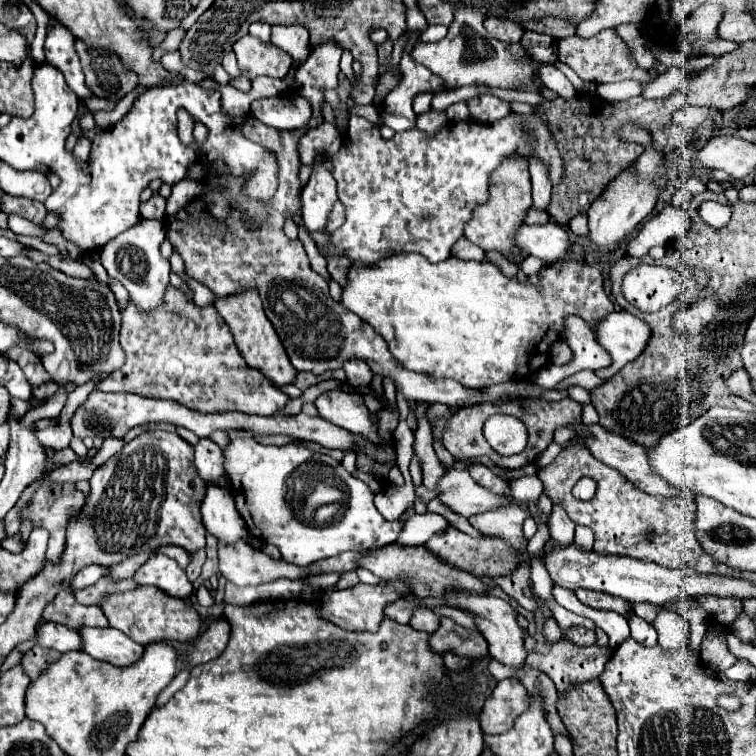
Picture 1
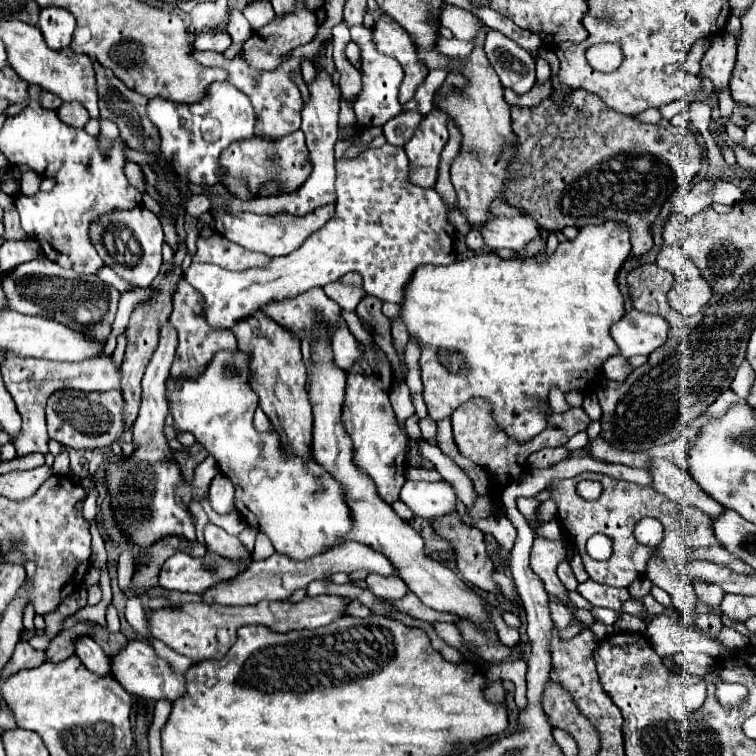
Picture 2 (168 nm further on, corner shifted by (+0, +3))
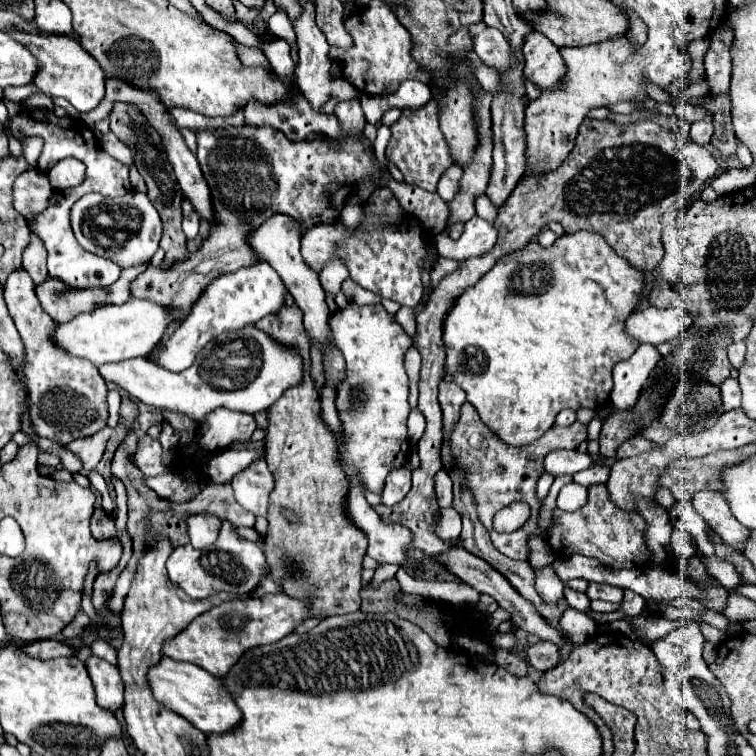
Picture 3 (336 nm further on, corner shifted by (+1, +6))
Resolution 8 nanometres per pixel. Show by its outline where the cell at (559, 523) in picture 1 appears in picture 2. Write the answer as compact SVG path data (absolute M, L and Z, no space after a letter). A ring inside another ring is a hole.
M564 558L564 560L558 564L556 572L558 572L560 582L562 582L568 590L576 590L578 582L576 582L576 578L574 578L574 572L572 572L572 566L570 566L570 560L568 560L568 558Z

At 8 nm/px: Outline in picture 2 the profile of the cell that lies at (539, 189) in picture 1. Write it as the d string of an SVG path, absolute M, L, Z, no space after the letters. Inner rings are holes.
M492 30L486 36L484 52L490 64L494 66L496 74L500 76L500 82L506 88L512 88L518 96L522 96L534 86L536 82L534 58L526 50L522 50L516 42Z

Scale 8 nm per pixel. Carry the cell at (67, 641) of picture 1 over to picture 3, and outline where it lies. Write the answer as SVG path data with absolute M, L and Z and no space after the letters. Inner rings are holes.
M91 655L87 661L87 671L89 671L89 677L95 687L97 705L113 715L119 715L125 705L123 681L121 681L119 669L109 665L107 661Z

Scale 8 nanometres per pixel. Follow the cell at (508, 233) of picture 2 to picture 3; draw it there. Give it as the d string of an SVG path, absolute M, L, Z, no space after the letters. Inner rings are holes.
M481 217L469 219L463 227L461 237L455 243L449 239L449 235L443 235L443 233L437 235L439 255L457 259L457 261L481 255L481 253L489 251L489 247L493 247L493 243L497 243L497 231L495 231L493 223L489 223Z

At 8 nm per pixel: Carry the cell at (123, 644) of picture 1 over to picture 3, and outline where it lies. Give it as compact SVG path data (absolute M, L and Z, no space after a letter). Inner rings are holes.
M163 657L155 667L149 669L149 683L151 683L151 691L153 691L155 699L159 699L159 703L163 703L165 707L183 715L185 719L189 719L205 735L211 735L211 733L221 735L225 731L237 729L241 723L241 711L237 709L225 683L219 677L213 677L211 673L207 673L205 669L201 669L197 665Z

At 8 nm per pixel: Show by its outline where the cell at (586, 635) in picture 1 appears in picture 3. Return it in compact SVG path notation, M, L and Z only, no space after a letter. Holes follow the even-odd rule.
M545 565L541 569L535 569L535 589L543 599L549 599L549 603L553 603L553 599L561 599L565 583L555 575L551 565Z

